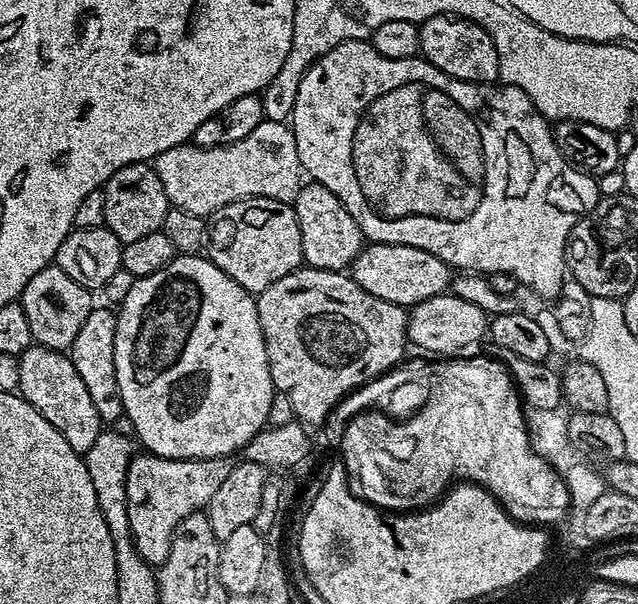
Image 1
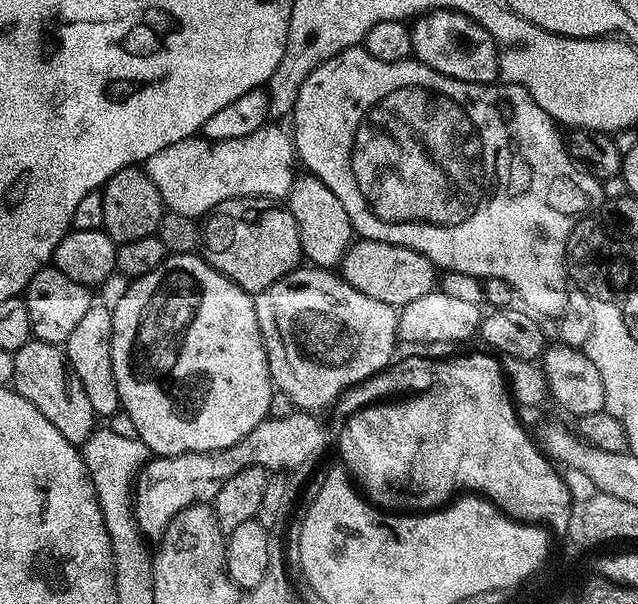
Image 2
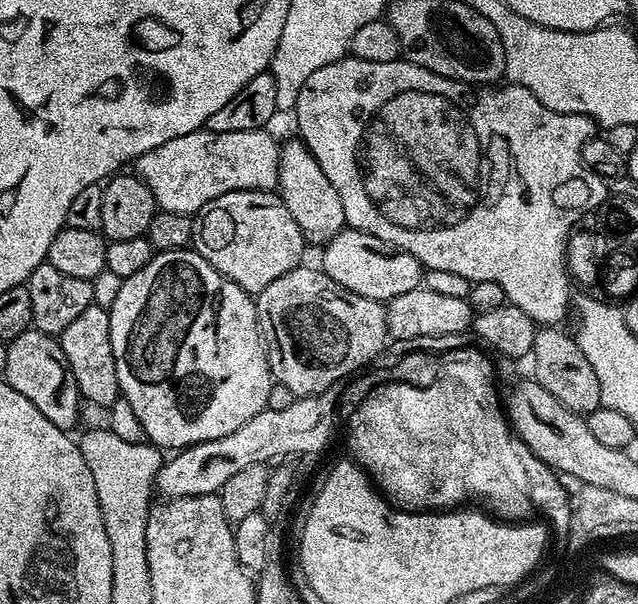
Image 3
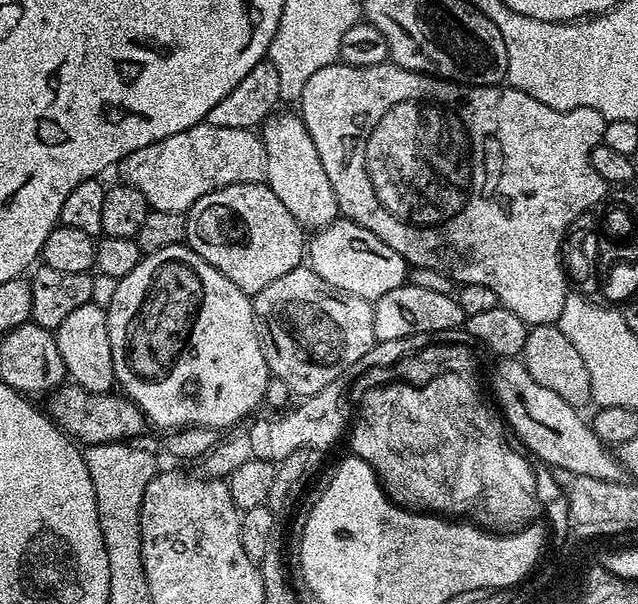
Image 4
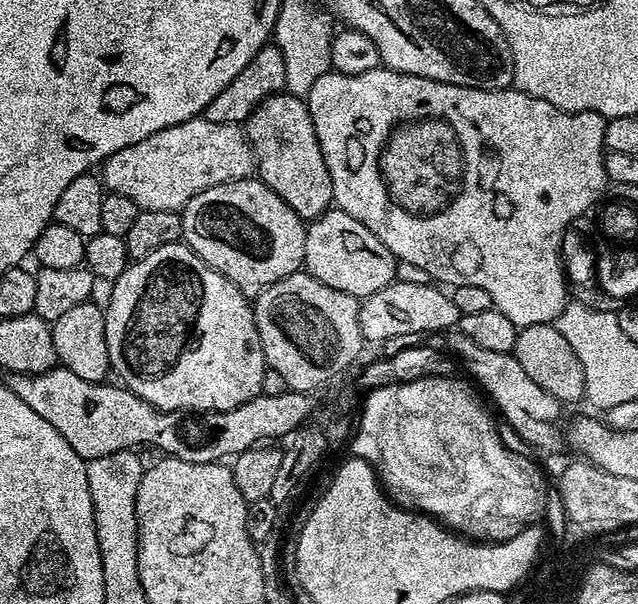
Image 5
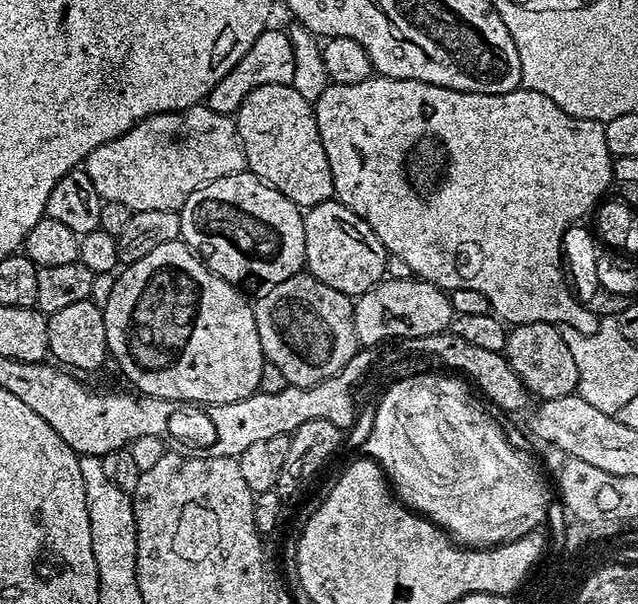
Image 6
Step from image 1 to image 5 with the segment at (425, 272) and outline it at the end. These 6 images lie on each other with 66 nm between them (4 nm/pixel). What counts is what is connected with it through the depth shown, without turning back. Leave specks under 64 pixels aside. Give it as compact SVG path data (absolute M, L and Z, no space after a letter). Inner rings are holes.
M333 206L323 212L305 227L304 233L304 268L314 278L318 278L318 282L326 282L326 286L334 286L334 290L342 290L357 298L367 298L395 281L396 257L390 254L390 250L386 250L386 246L382 246L382 242L378 242L378 238L374 238L374 234L370 234L370 230L366 230L366 226L362 226L362 222L358 222L358 218L350 218L350 214L341 208Z

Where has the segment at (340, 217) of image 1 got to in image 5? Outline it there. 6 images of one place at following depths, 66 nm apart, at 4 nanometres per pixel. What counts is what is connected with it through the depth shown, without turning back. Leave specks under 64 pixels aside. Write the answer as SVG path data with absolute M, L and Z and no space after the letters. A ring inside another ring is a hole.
M282 91L276 96L266 98L250 115L246 121L246 135L252 146L254 168L259 179L264 181L278 198L282 198L300 215L301 220L311 222L333 207L332 183L330 170L326 170L326 158L322 158L322 150L318 146L318 134L314 134L314 122L310 118L307 103L299 96L293 96Z

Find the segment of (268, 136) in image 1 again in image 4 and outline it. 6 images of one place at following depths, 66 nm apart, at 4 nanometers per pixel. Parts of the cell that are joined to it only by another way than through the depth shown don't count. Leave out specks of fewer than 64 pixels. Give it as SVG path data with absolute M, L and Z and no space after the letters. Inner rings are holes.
M207 122L196 124L190 130L182 130L178 134L170 134L170 138L155 140L150 146L142 146L142 150L134 150L134 154L130 154L118 165L119 179L134 186L134 190L138 190L142 198L146 198L151 211L181 214L187 213L194 202L202 198L202 194L210 194L231 184L255 184L263 181L265 170L264 141L253 129L226 130L226 126L210 126Z

